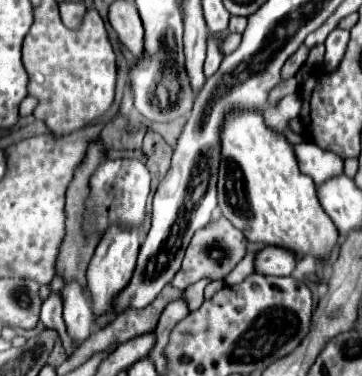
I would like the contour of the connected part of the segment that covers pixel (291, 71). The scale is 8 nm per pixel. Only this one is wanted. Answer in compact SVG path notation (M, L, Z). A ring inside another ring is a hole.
M300 45L298 47L298 51L284 63L284 67L282 67L282 79L288 79L288 77L292 77L292 75L296 75L296 71L304 65L304 61L306 61L306 57L308 57L308 47L306 45Z

